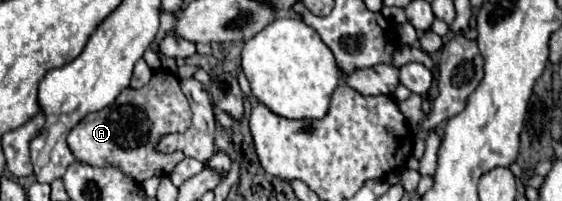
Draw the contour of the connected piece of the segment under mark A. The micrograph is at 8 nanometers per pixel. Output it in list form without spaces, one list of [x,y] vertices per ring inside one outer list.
[[[154,71],[148,85],[142,89],[126,87],[118,99],[102,111],[90,113],[68,135],[68,147],[74,157],[94,167],[118,167],[124,175],[142,183],[154,175],[168,175],[186,155],[176,151],[162,155],[154,151],[156,141],[164,133],[184,133],[190,127],[192,111],[180,89],[178,77],[170,71]]]

